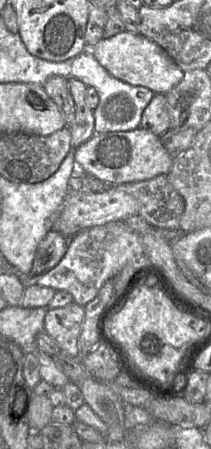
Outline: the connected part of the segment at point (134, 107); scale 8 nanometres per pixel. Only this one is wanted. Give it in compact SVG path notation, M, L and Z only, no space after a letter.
M89 49L73 58L71 76L87 87L95 88L99 95L99 104L94 110L95 133L124 132L140 128L142 114L155 95L152 90L116 79L96 60Z

